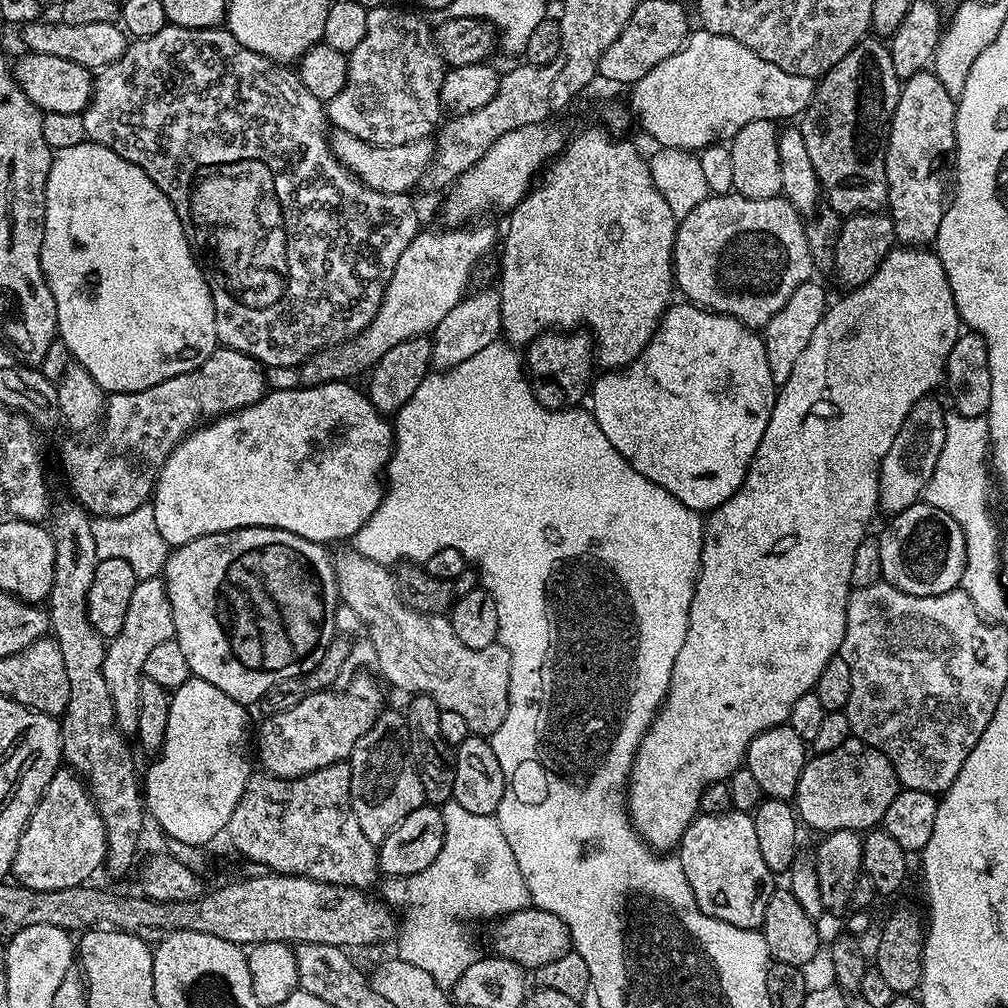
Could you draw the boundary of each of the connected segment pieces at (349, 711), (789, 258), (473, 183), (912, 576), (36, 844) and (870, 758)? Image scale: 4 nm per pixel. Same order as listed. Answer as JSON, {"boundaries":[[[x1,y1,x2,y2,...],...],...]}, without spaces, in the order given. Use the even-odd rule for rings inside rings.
{"boundaries":[[[360,676,341,692,336,691,308,692,294,710,265,716,259,721,260,733,257,736,255,733,254,748,260,751,259,767,263,771,283,780,293,780,351,757,358,738,380,717,380,688,370,677]],[[710,194,690,214,679,217,672,247,675,287,684,291,685,301,762,330,786,306,790,294,813,279,805,227,801,213,783,194,770,198]],[[552,122,522,126,502,134,490,150,470,170,458,177,456,183,447,189,448,197,444,200,444,224,464,226,475,221,488,207,511,210,522,197,527,196,533,187,532,179,551,161,559,157,566,147,566,136,563,136]],[[923,502,912,504,906,510,891,517,888,529,879,533,882,550,882,577,898,590,915,596,937,596,961,587,966,566,966,538,962,526,938,510]],[[58,770,24,827,11,875,21,888,30,890,78,888,87,885,91,881,88,879,104,868,107,849,104,823,84,781,71,770]],[[849,738,842,742,842,746,834,746,834,750,813,755,802,770,802,778,798,778,798,786,794,797,794,807,799,823,808,828,813,828,819,834,830,832,841,832,850,830,851,832,867,833,875,829,881,823,886,814,886,809,890,807,890,802,894,802,897,792,902,785,894,774,894,766,876,748,871,748,862,740]]]}

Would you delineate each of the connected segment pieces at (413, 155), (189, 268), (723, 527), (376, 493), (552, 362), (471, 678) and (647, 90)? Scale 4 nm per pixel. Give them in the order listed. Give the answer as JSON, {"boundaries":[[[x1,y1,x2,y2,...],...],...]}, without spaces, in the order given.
{"boundaries":[[[336,128,331,133,330,143,332,152,340,163,357,176,364,184,370,185,376,192,386,194,408,194,415,184,419,185,424,179,424,172,432,162,434,144,431,139,415,140,402,146,386,146,371,144,346,130]],[[85,142,78,146,66,146,53,155,50,174,46,182,46,214,44,215,44,237,40,251,42,274,46,278,46,286,50,286,50,294,54,294,56,307,56,331,58,339,68,348,69,357,80,364,94,382,103,388,105,393,137,392,150,386,158,386,158,382,166,382,166,378,174,378,178,374,186,374,190,370,200,368,206,358,218,347,216,338,216,307,210,294,208,279,200,269,193,248,188,245,186,234,182,230,182,222,166,194,158,190,158,186,134,162,126,162,114,150,101,144]],[[904,246,899,250,889,252,888,257,878,265,876,273,867,282,859,288,845,291,845,296,837,304,836,301,829,303,822,322,818,322,818,327,810,337,810,346,802,350,790,378,779,385,770,422,766,422,766,434,762,434,762,442,750,462,742,486,730,499,722,502,722,506,707,513,700,573,696,579,694,598,690,602,686,642,682,642,682,650,678,650,678,658,674,658,674,670,668,694,664,697,664,705,652,719,648,733,642,738,632,763,632,775,628,777,628,814,632,817,636,831,653,850,672,850,679,845,682,834,700,812,704,787,707,784,727,781,733,770,745,763,750,742,758,738,762,730,788,723,794,702,798,702,802,694,815,689,818,674,822,674,826,662,830,662,830,658,837,655,842,646,846,630,848,594,853,587,850,570,854,567,854,553,858,550,858,542,862,542,864,537,869,535,871,528,868,527,872,524,872,515,877,515,880,507,880,463,886,458,890,446,894,446,894,438,898,430,902,430,902,422,906,422,913,406,929,394,935,393,932,391,936,387,941,387,946,358,950,358,950,350,953,349,954,342,958,342,962,331,962,321,958,306,954,306,954,294,950,290,946,270,942,270,942,262,935,251,917,250,911,246]],[[332,380,328,384,280,388,277,392,268,390,258,402,205,423,191,432,185,440,181,440,180,445,170,454,170,458,166,458,160,476,156,479,155,493,150,500,155,521,158,522,159,533,165,543,168,546,179,546,199,536,229,532,235,528,281,528,322,545,327,545,328,540,347,541,355,536,358,530,362,530,362,526,366,526,366,522,370,522,374,510,378,510,380,499,384,496,385,485,382,483,382,477,388,467,388,460,392,457,394,428,389,417,379,412,372,405,367,394,361,389,359,392,354,385,355,383,352,382]],[[545,330,539,336,535,336,526,346,522,356,526,365,526,379,534,398,542,406,547,408,574,408,581,403,580,399,587,397,590,385,594,379,594,341,584,330]],[[354,550,347,551,335,553,334,556,338,596,342,601,343,607,345,604,364,623,364,628,368,631,368,640,372,643,373,650,376,651,376,664,380,667,381,674,400,692,429,696,430,698,434,698,434,702,441,710,454,710,454,714,462,714,462,718,466,718,466,726,469,733,485,738,491,737,492,733,498,730,498,726,502,726,502,718,506,718,506,714,508,713,508,699,510,698,510,654,507,650,498,642,486,646,482,650,474,650,470,646,462,646,462,642,458,642,458,634,454,634,454,626,447,615,430,616,427,612,415,612,413,608,406,607,404,599,400,597,400,587,396,584,395,575,385,565,374,562]],[[707,30,699,31,693,31,684,47,670,54,666,62,658,62,654,70,631,85,631,115,634,120,636,115,641,130,650,139,657,140,660,148,707,148,710,144,732,141,738,130,742,130,742,126,750,126,750,122,781,122,787,116,799,117,807,110,808,103,816,92,817,81,813,77,786,74,786,70,778,70,778,66,774,66,774,62,766,62,766,58,758,58,754,50,742,46,742,42,734,42,734,38,726,38]]]}

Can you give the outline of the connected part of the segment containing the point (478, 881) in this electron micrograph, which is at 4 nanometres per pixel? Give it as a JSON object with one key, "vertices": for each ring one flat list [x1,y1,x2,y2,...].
{"vertices":[[453,800,441,805,440,809,444,836,442,850,438,852,438,856,426,866,425,870,420,870,417,874,385,879,380,894,389,907,396,910,400,908,404,914,404,916,401,914,396,936,397,957,412,966,417,966,420,970,425,970,438,982,440,988,450,990,458,978,466,972,467,967,478,958,478,951,476,952,468,936,465,923,478,919,489,919,488,921,499,919,529,907,531,900,529,887,526,886,526,880,495,816,473,814]]}

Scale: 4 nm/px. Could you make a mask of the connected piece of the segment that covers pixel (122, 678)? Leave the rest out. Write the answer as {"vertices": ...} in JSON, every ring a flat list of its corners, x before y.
{"vertices":[[154,576,137,580,130,606,126,606,122,630,118,630,118,634,107,641,102,662,102,678,106,678,106,687,110,689,114,718,121,732,135,733,138,726,138,686,144,674,146,658,161,642,173,639,175,634,174,614,170,610,170,598,163,579]]}

